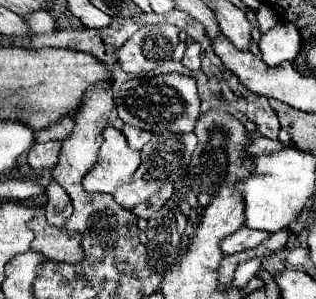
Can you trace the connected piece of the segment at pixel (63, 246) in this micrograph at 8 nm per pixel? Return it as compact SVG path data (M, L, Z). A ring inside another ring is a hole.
M39 208L29 222L29 228L35 232L35 240L31 242L31 248L41 252L47 260L55 262L69 262L77 264L81 262L83 250L81 250L81 236L63 232L61 228L55 228L47 222L45 210Z

